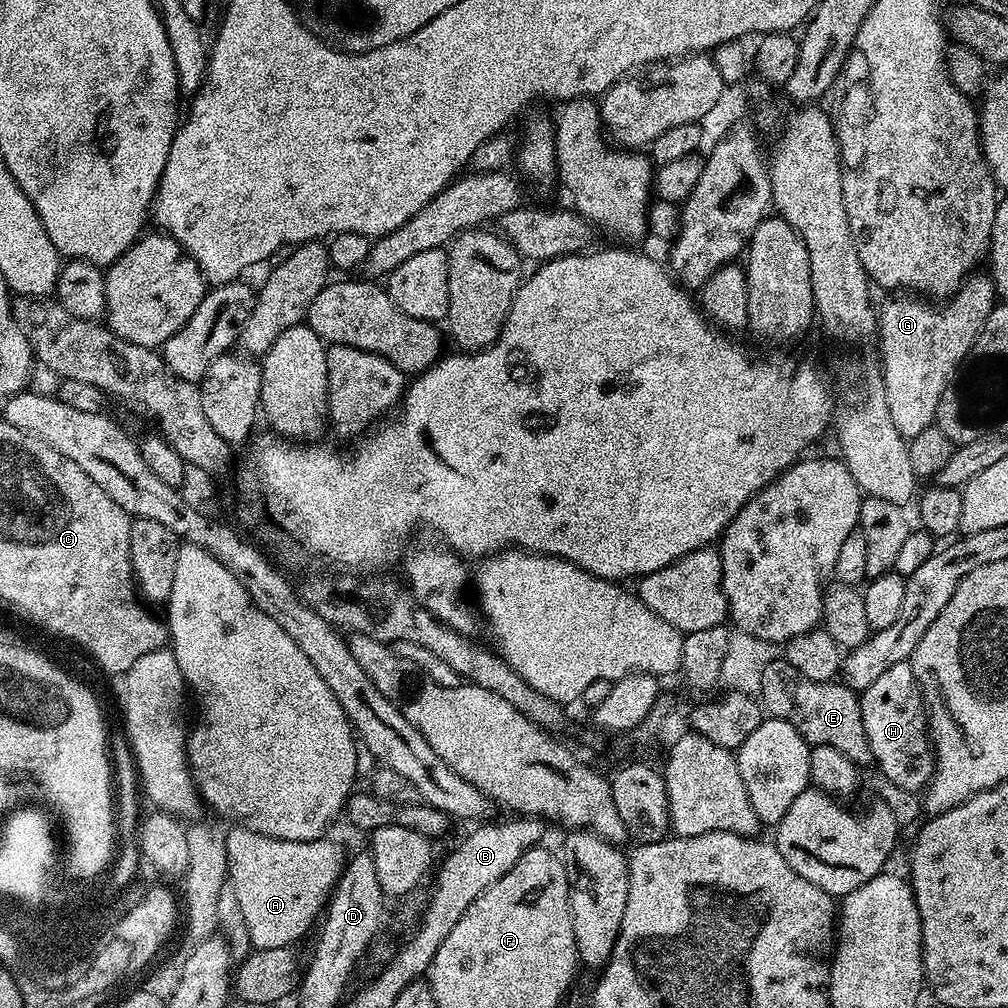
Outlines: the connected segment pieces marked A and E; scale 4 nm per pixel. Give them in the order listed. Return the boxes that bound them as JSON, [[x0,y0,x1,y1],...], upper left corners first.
[[227,826,346,949],[759,658,873,766]]

